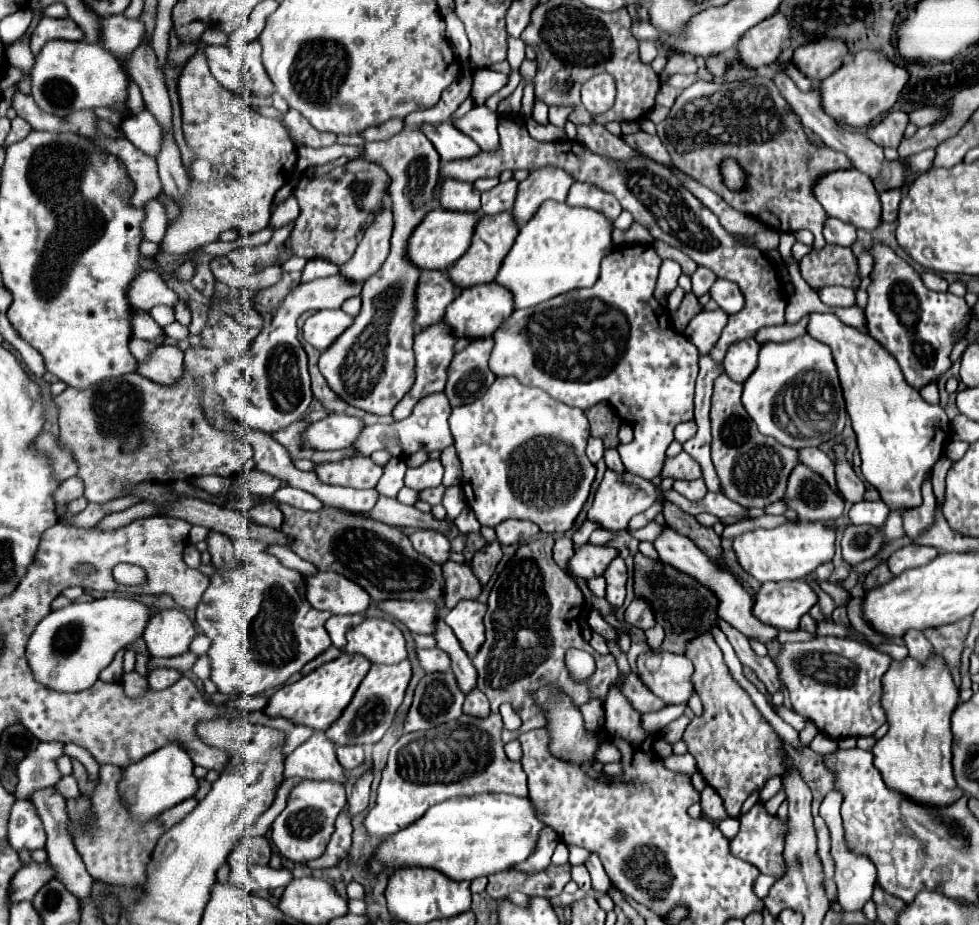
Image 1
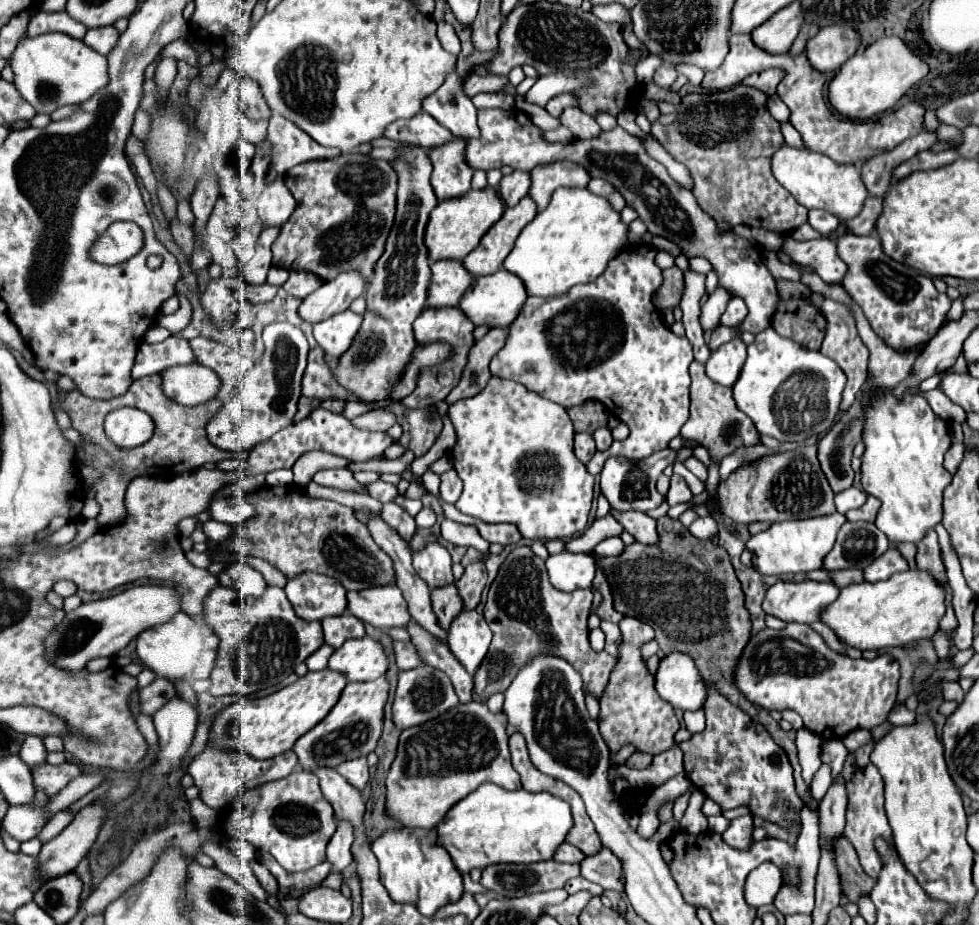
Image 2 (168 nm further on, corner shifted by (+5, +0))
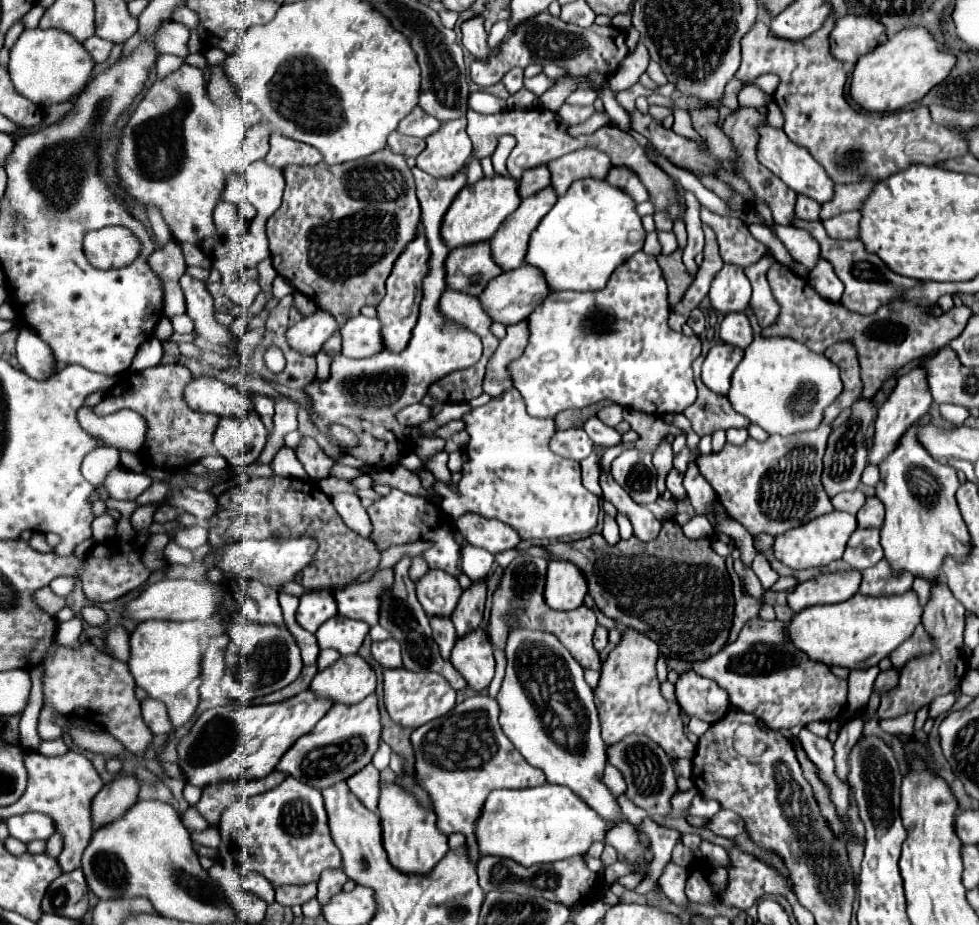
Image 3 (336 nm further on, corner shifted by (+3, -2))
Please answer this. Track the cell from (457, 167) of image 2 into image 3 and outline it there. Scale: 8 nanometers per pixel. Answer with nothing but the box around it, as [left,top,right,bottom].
[417,119,471,179]

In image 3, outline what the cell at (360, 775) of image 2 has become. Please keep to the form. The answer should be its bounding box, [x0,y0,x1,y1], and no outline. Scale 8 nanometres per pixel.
[345,763,379,811]

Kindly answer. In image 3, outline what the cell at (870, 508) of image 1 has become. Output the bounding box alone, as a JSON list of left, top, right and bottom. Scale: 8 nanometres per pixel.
[857,497,885,527]

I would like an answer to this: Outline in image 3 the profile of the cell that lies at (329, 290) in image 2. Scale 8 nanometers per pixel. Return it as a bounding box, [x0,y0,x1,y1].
[287,307,337,355]

